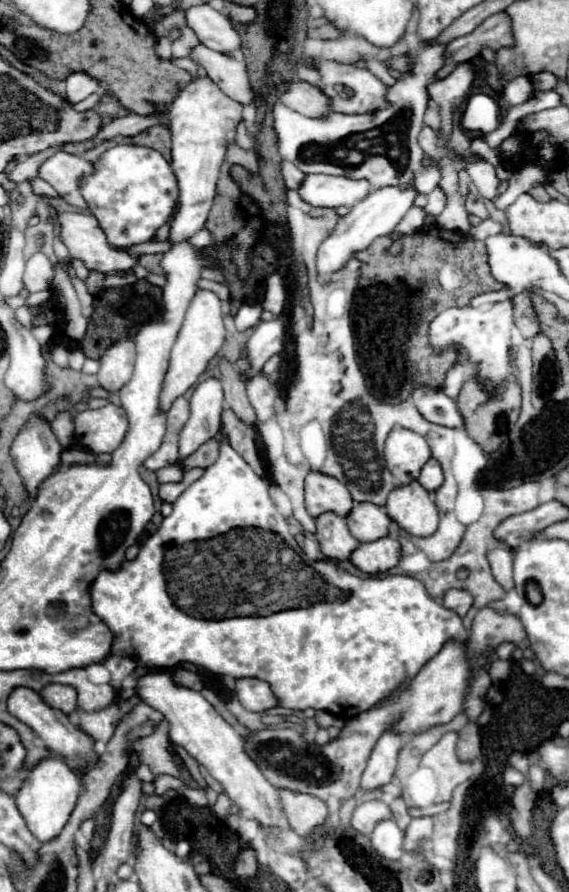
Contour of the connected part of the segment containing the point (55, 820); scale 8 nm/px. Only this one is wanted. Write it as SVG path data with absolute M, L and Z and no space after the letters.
M42 758L32 770L28 770L26 780L22 782L22 786L16 794L16 806L18 806L20 814L24 816L30 832L40 842L48 842L62 832L62 828L66 826L66 822L70 818L70 812L76 806L80 788L82 788L82 782L68 768L68 764L62 762L60 758Z

